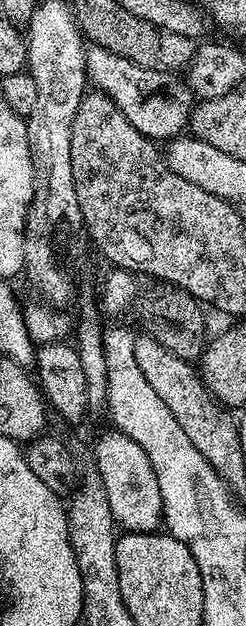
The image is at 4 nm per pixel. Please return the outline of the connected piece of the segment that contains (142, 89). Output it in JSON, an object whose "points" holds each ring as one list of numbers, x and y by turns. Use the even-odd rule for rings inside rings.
{"points":[[89,45,84,51,84,73,97,91,106,95,142,132,153,140,171,140,181,137,189,129,188,118,192,115,194,95,187,81,175,73,156,66,134,64,101,46]]}

